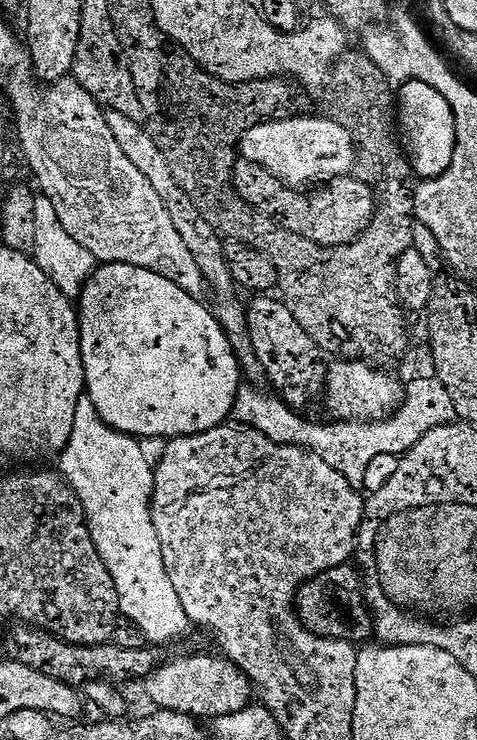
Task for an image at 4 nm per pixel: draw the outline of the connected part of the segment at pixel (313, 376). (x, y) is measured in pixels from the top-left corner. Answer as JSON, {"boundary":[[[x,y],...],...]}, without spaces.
{"boundary":[[[256,294],[251,299],[253,300],[247,301],[246,304],[246,319],[248,321],[248,333],[250,334],[250,342],[252,343],[252,352],[257,356],[266,380],[269,380],[276,387],[275,395],[283,400],[289,408],[304,410],[304,407],[319,392],[321,395],[322,389],[325,387],[325,357],[322,355],[320,347],[314,342],[314,338],[310,338],[310,334],[306,334],[306,330],[302,330],[302,326],[298,326],[298,322],[294,322],[294,316],[290,314],[290,310],[284,305],[283,300],[272,294]]]}

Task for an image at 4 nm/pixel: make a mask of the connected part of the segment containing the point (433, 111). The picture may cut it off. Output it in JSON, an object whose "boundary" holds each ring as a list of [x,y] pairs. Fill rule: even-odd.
{"boundary":[[[408,80],[397,87],[394,106],[398,139],[407,158],[409,171],[423,181],[440,177],[449,169],[456,141],[453,111],[446,98],[424,82]]]}

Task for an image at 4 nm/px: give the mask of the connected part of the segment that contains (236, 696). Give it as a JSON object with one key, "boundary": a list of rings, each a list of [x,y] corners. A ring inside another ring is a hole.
{"boundary":[[[180,656],[155,668],[142,681],[144,692],[162,712],[177,712],[187,716],[215,721],[217,716],[229,716],[249,707],[253,699],[252,684],[230,661],[216,656]]]}

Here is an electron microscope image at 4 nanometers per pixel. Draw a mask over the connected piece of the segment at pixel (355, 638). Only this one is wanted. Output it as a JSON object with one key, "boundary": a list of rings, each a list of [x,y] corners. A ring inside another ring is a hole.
{"boundary":[[[351,563],[343,564],[342,566],[326,570],[322,574],[318,574],[314,578],[307,580],[307,582],[296,591],[294,611],[297,618],[300,619],[300,625],[306,630],[310,630],[314,635],[321,636],[327,640],[346,640],[350,644],[360,646],[373,639],[374,621],[371,611],[364,599],[361,573],[357,571],[355,567],[352,569],[352,567],[353,565]]]}

